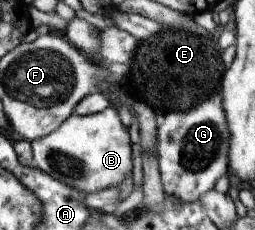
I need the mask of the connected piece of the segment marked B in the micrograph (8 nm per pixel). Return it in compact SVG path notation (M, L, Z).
M115 104L96 115L81 116L74 113L58 130L53 131L49 136L34 140L32 145L36 167L84 194L96 193L108 187L119 188L132 173L132 157L134 157L132 139L130 139L130 131L118 115Z

